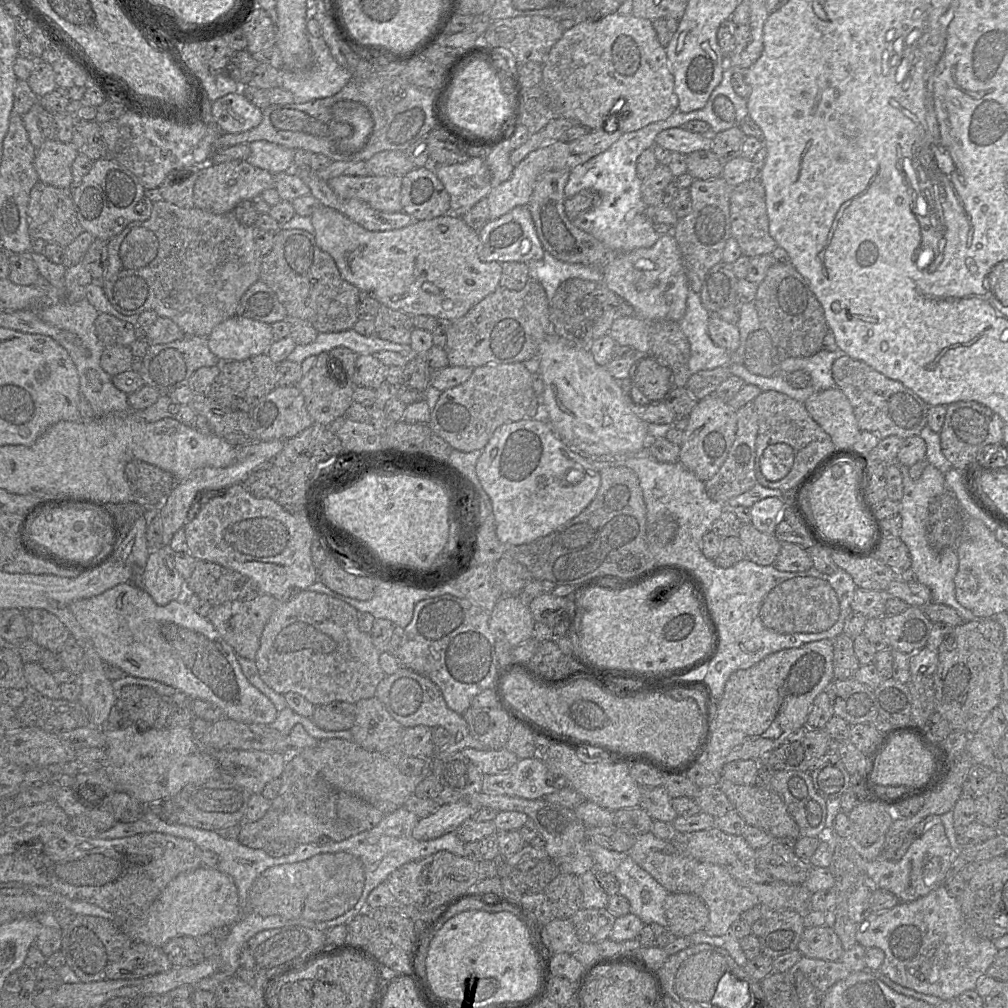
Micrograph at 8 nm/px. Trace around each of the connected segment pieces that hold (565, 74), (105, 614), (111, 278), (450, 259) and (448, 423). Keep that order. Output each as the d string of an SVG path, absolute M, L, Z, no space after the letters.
M617 12L595 20L582 20L565 30L542 63L541 86L555 117L576 120L588 130L599 130L616 120L618 130L624 134L666 120L678 110L666 50L658 40L652 21Z
M127 582L99 595L75 600L69 609L102 660L119 667L125 674L160 681L193 699L210 702L221 708L226 718L240 723L269 724L276 719L278 711L275 706L246 679L232 647L206 617L197 614L181 598L161 606L144 589Z
M161 200L154 202L150 218L134 221L108 241L107 268L100 281L108 300L121 314L154 311L174 321L186 336L207 338L213 328L236 315L247 289L260 278L262 256L254 240L254 227L241 224L232 212L213 214L197 207L180 208Z
M323 206L310 219L317 245L331 255L344 280L381 305L412 317L429 315L451 322L499 286L502 263L480 260L478 231L453 213L385 231L369 231L339 211Z
M522 362L485 364L473 369L472 375L464 383L442 391L434 409L430 413L428 424L433 434L443 438L453 449L470 452L483 450L494 431L502 424L540 416L541 401L534 393L532 374Z

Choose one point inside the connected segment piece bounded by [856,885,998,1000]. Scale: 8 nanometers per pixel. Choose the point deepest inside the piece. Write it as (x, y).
(929, 947)

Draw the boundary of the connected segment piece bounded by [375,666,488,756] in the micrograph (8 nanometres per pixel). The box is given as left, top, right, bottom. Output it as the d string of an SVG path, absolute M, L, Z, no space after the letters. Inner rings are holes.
M401 666L395 673L386 675L378 684L375 696L404 728L418 725L444 727L450 734L450 741L443 750L436 752L436 756L449 756L465 748L488 749L470 734L463 715L448 707L440 688L430 678L412 669Z

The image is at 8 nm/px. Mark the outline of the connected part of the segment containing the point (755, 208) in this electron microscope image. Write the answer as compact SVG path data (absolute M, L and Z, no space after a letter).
M747 180L732 188L730 227L742 255L771 254L777 247L769 233L765 189L760 181Z

